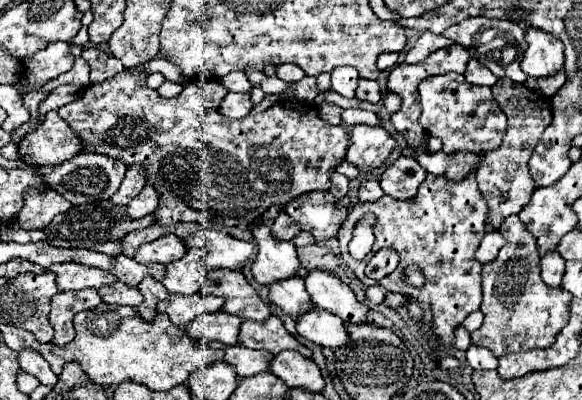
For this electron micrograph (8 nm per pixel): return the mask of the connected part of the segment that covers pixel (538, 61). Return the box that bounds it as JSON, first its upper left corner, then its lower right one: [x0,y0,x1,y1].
[520,28,564,78]

